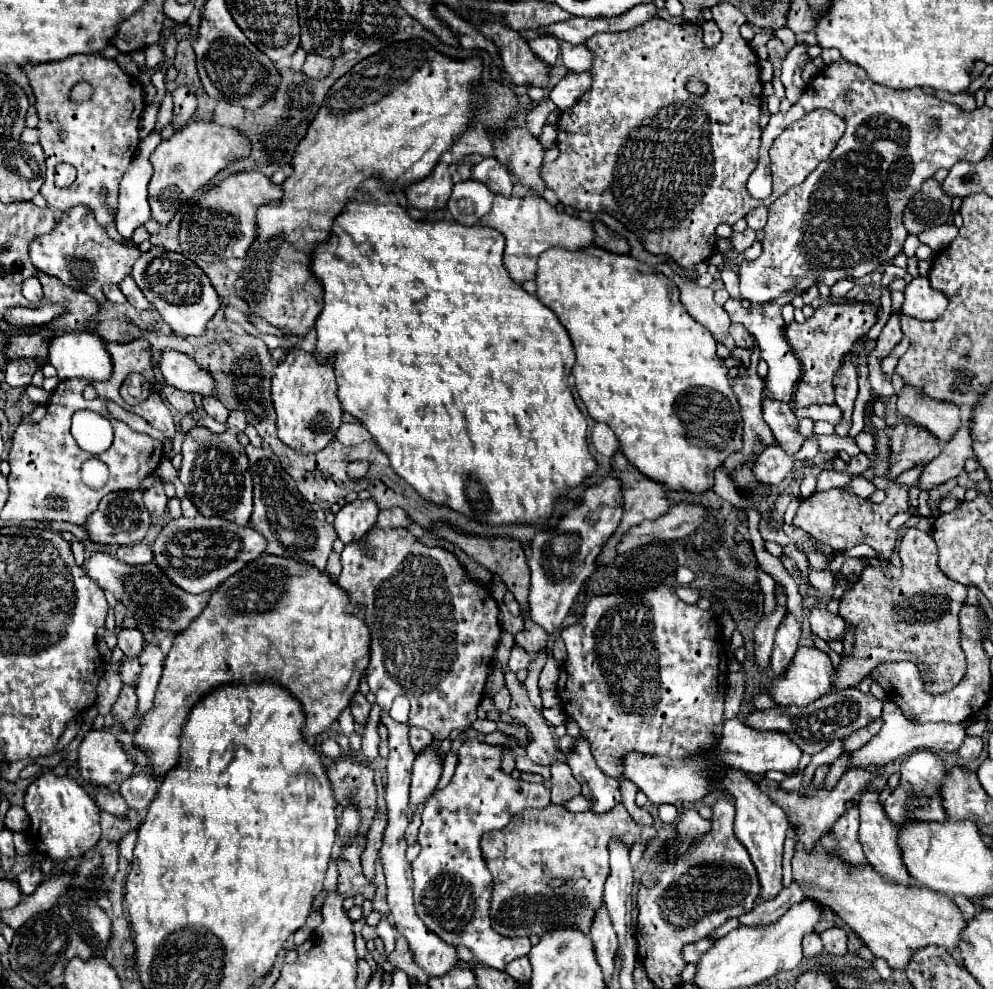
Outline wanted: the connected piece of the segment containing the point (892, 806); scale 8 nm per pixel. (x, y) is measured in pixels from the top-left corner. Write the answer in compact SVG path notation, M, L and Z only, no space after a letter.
M915 751L901 763L901 781L893 789L893 793L883 803L887 817L901 825L907 819L919 819L919 821L945 821L947 815L941 807L941 795L939 785L945 777L945 767L941 759L931 751Z

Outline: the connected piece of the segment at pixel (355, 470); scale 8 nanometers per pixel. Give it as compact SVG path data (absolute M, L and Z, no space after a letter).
M353 461L353 463L349 463L347 475L349 475L353 481L363 479L363 475L365 475L365 465L369 465L369 461Z

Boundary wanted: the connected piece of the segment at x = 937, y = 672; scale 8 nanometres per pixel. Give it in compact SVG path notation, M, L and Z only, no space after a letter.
M915 527L907 529L901 539L899 557L901 557L903 573L897 579L897 585L893 589L885 587L889 585L889 579L885 577L881 567L869 567L867 571L863 571L863 577L859 579L859 583L855 583L853 589L845 593L845 599L839 605L839 615L847 623L845 633L849 627L855 629L855 643L853 643L851 653L843 651L841 663L833 669L833 689L837 691L857 687L861 679L865 679L871 673L871 669L875 669L883 661L907 661L909 659L917 663L923 669L923 679L929 687L927 689L929 693L945 693L953 689L965 675L965 655L959 645L959 617L957 615L959 615L959 609L963 607L961 603L965 603L967 587L961 583L949 581L949 577L945 577L945 573L939 571L937 545L933 543L933 537L925 531L919 531Z

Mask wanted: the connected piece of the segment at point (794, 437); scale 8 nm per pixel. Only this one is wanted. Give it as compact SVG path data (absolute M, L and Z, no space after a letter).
M765 399L763 401L763 419L773 431L773 437L777 437L777 445L787 453L795 455L805 437L799 433L799 419L793 413L791 405Z

